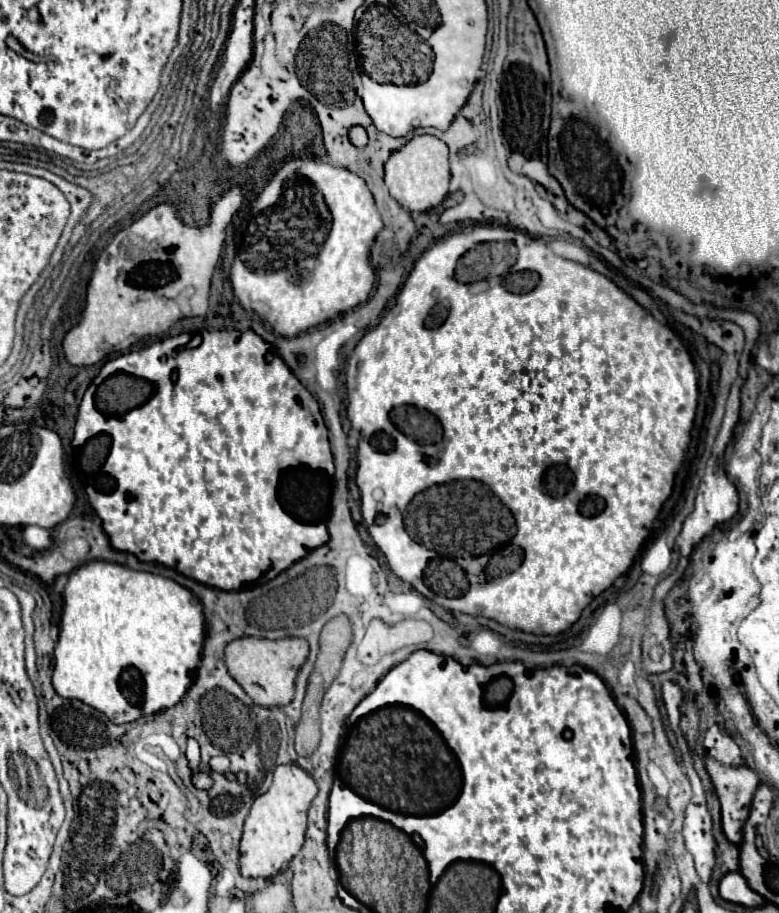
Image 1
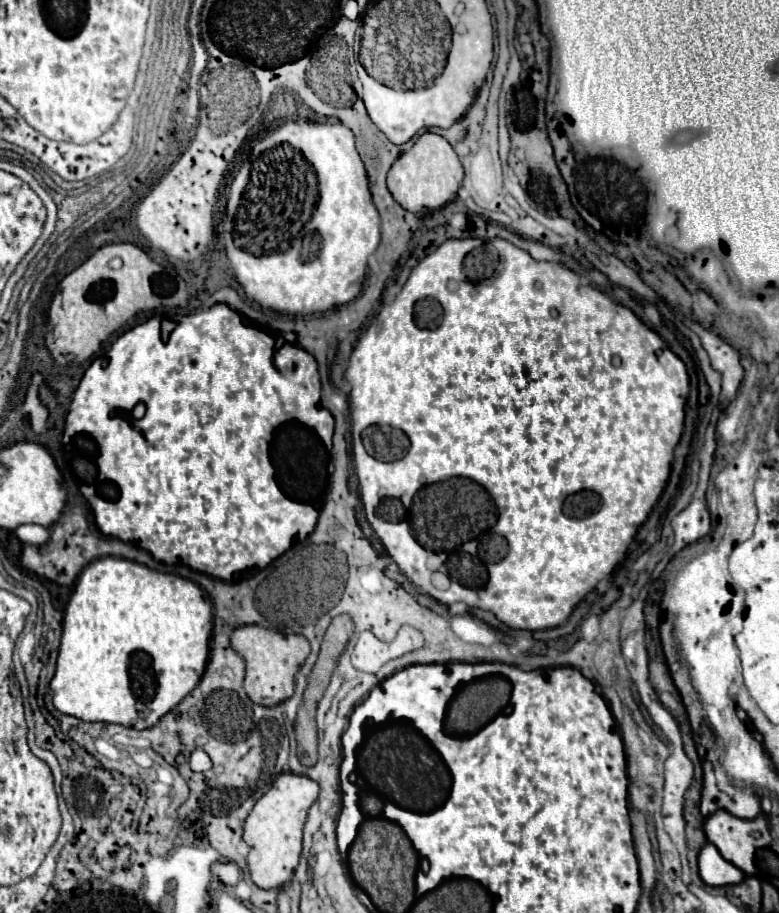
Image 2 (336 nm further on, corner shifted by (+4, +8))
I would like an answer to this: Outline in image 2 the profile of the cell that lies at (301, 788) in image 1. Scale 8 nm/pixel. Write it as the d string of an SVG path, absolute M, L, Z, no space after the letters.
M280 773L272 787L256 801L244 823L244 841L250 847L248 869L252 881L262 889L280 887L292 879L302 853L302 825L310 805L316 801L320 787L304 775Z

